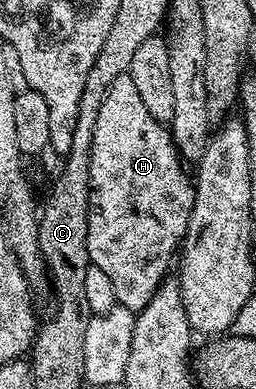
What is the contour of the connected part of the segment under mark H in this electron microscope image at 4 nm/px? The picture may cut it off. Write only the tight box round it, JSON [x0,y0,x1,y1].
[87,73,194,315]

